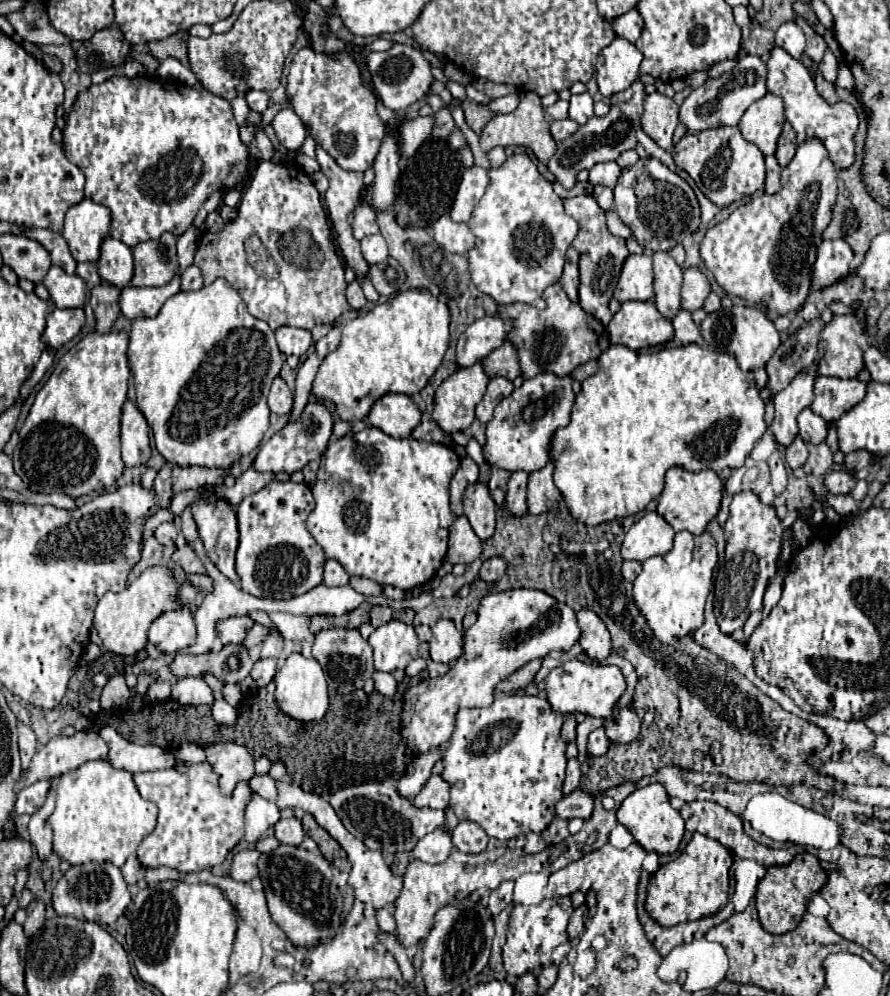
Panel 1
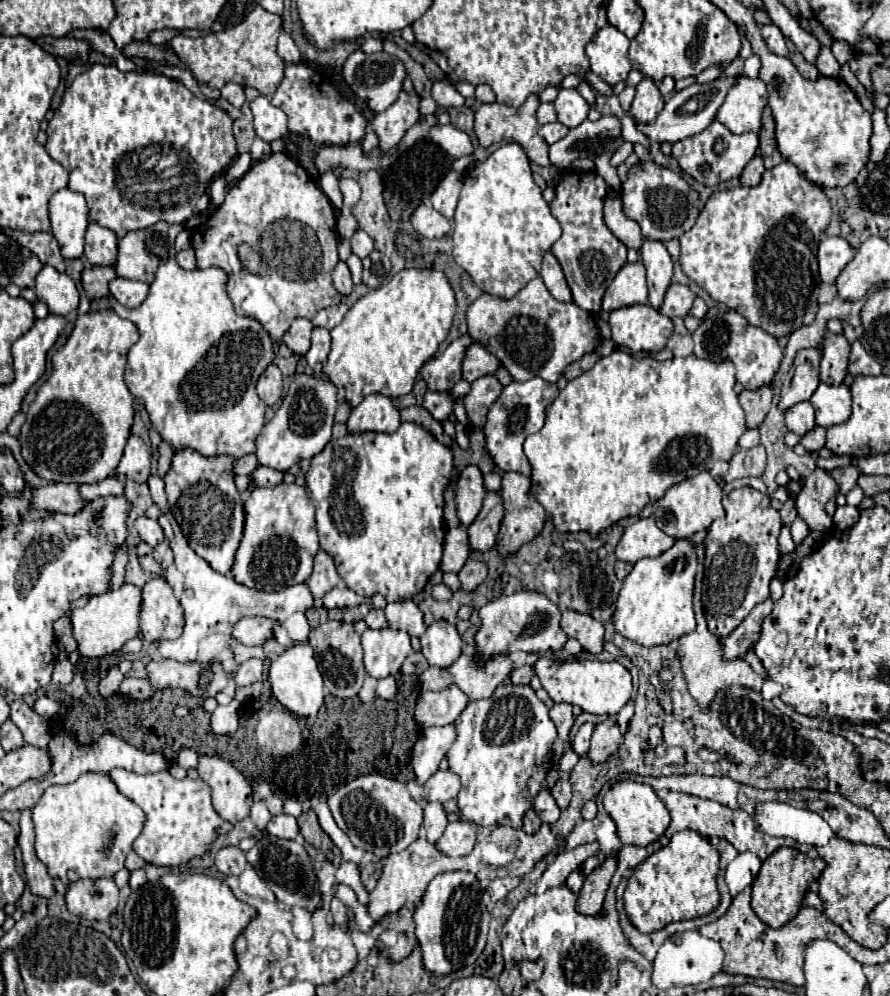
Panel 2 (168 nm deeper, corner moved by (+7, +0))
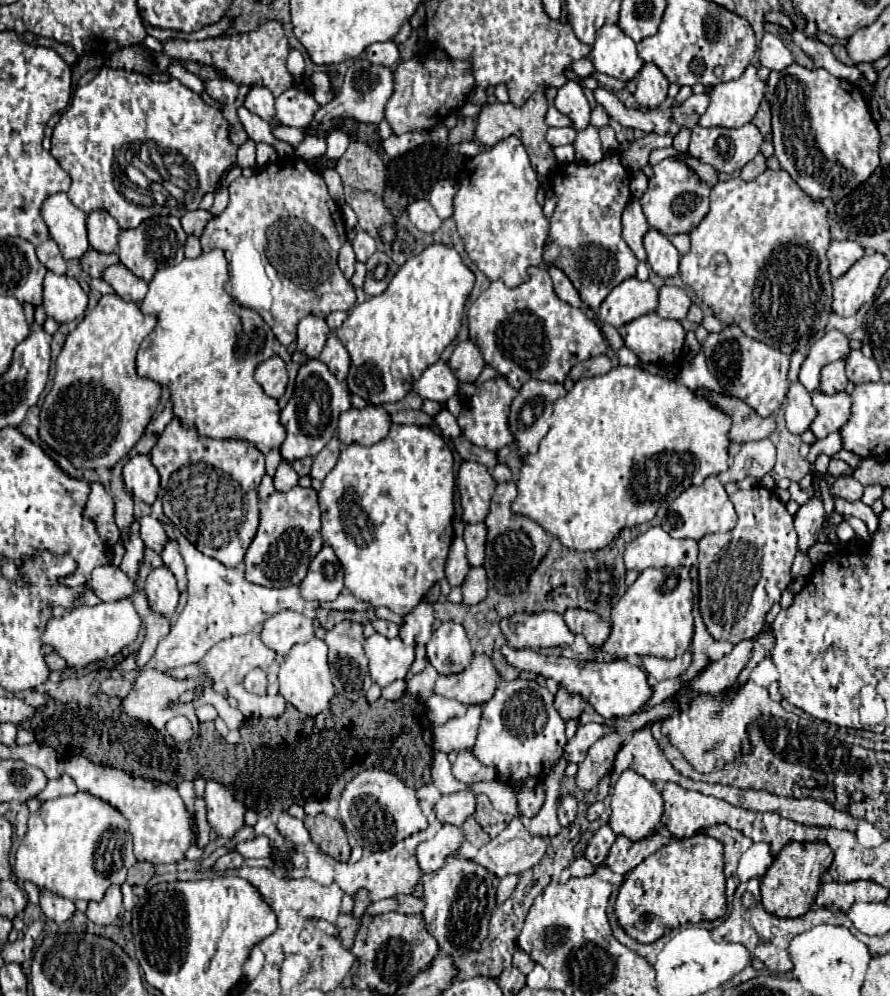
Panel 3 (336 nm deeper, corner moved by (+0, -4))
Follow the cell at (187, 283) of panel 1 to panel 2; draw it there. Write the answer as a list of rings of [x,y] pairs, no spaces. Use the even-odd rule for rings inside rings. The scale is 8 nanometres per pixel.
[[[184,249],[176,255],[176,261],[180,267],[184,269],[194,269],[196,267],[196,259],[194,259],[194,249]]]

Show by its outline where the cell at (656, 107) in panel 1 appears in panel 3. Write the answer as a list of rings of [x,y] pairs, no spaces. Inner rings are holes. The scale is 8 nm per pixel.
[[[647,63],[637,77],[635,99],[643,109],[655,109],[667,99],[667,87],[669,81],[665,79],[665,75],[655,65]]]

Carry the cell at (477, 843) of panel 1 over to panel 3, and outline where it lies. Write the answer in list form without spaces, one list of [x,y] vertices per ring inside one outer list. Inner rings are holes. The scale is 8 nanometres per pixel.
[[[445,824],[433,839],[417,847],[417,863],[425,873],[433,873],[445,863],[447,857],[455,855],[463,843],[463,831],[459,827]]]

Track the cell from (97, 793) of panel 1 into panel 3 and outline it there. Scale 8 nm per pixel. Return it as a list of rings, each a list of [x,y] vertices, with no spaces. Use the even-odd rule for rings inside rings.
[[[77,791],[75,795],[57,797],[49,803],[43,803],[37,813],[29,817],[29,829],[23,837],[17,853],[15,853],[15,867],[13,875],[21,881],[33,881],[39,889],[49,889],[61,897],[71,901],[85,899],[85,901],[101,901],[109,885],[121,885],[127,879],[129,867],[135,863],[133,855],[133,841],[129,831],[129,821],[107,801]]]

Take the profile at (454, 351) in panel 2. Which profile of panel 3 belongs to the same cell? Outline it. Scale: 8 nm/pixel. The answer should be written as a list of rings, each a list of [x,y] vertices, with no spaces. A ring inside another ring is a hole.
[[[441,357],[435,365],[429,365],[423,375],[417,379],[413,389],[423,397],[437,403],[447,403],[453,395],[459,393],[459,379],[447,363],[447,357]]]

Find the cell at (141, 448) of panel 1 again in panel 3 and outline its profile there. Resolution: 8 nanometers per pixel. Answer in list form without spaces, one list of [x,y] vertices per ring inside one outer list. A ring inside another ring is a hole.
[[[133,455],[123,467],[123,481],[133,497],[153,503],[159,491],[159,473],[149,455]]]

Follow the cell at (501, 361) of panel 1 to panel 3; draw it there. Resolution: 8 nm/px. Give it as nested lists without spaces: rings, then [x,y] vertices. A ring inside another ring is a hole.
[[[463,341],[453,349],[449,357],[449,365],[453,367],[459,381],[473,383],[485,369],[485,359],[473,341]]]

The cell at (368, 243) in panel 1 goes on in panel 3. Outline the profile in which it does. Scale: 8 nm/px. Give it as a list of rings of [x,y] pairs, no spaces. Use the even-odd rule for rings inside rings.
[[[359,231],[357,237],[355,237],[355,241],[353,241],[353,249],[355,249],[357,261],[365,263],[377,251],[377,243],[375,243],[375,239],[369,233]]]

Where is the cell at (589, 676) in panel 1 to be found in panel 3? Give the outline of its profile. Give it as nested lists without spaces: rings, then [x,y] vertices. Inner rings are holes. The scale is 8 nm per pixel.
[[[501,645],[501,653],[505,655],[507,663],[517,667],[519,671],[533,671],[537,675],[543,675],[545,679],[555,679],[559,687],[567,689],[571,695],[581,695],[601,717],[605,719],[619,719],[633,715],[653,693],[653,689],[647,683],[647,675],[627,663],[627,661],[579,661],[579,659],[565,659],[565,657],[547,657],[539,655],[531,649],[511,649],[507,645]]]

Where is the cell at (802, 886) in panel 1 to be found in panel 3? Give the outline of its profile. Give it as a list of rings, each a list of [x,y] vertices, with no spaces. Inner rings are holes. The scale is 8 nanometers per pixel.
[[[817,841],[817,843],[785,845],[761,879],[761,903],[765,911],[781,919],[805,915],[815,901],[817,889],[821,885],[821,875],[829,869],[831,863],[833,863],[833,851],[829,849],[827,843]]]

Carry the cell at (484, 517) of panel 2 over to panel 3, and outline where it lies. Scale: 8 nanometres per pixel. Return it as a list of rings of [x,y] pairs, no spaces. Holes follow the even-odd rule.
[[[465,525],[463,539],[467,543],[467,559],[471,565],[483,565],[485,563],[485,541],[487,541],[487,527],[481,525]]]

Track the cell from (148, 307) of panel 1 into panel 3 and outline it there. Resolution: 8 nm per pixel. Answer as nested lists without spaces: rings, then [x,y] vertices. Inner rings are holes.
[[[113,265],[103,271],[103,279],[115,289],[115,293],[129,303],[141,303],[149,291],[149,285],[143,279],[137,279],[125,265]]]

